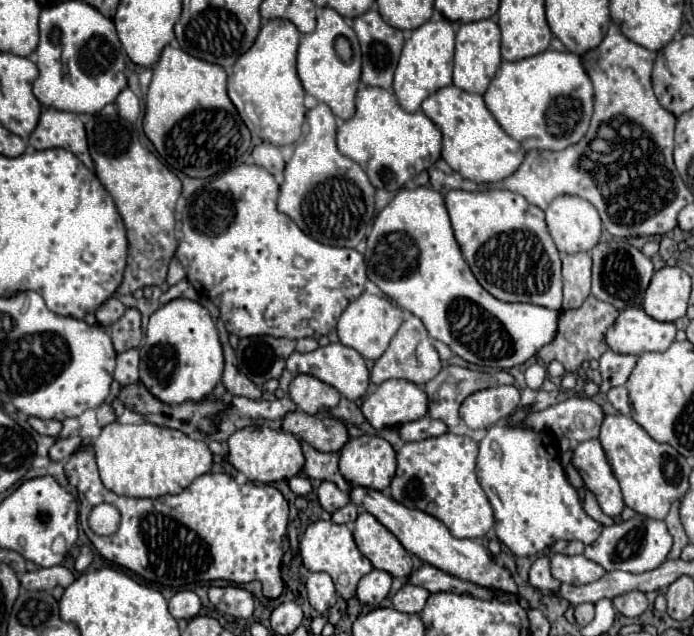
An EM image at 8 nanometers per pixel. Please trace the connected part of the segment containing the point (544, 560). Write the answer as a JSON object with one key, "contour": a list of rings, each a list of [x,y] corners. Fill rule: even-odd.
{"contour":[[[541,555],[529,569],[529,585],[535,587],[541,595],[553,595],[559,589],[559,581],[551,577],[549,557]]]}

